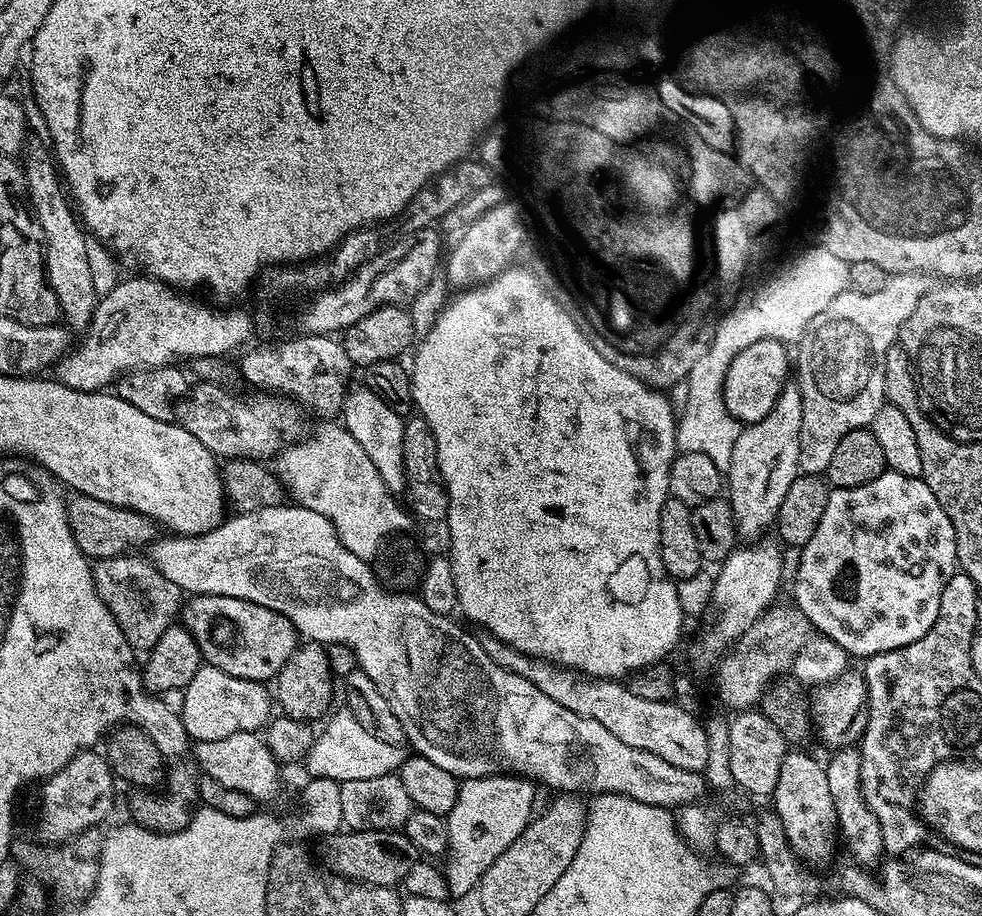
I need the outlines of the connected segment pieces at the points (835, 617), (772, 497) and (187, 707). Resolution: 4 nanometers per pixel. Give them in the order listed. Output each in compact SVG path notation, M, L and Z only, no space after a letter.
M885 470L881 476L874 478L874 482L866 482L866 486L832 488L828 493L826 511L818 522L818 530L814 530L810 542L799 549L798 556L800 561L796 564L796 581L792 584L792 592L796 595L795 607L800 609L800 613L810 621L819 635L833 639L852 658L867 658L874 654L893 652L910 646L910 642L918 642L922 634L926 634L926 630L934 626L934 618L938 618L938 602L942 590L950 577L958 571L954 526L950 518L946 518L946 510L942 510L938 498L934 498L934 490L930 490L930 486L926 486L926 482L919 476L907 476L891 470Z
M789 382L784 385L778 402L774 402L766 418L740 429L726 471L726 499L732 507L736 534L741 541L759 541L767 533L764 531L775 525L786 490L790 490L797 476L801 475L798 454L803 413L799 387Z
M201 666L198 674L182 689L184 701L178 704L180 721L193 741L230 738L239 732L259 733L274 712L274 700L258 680L234 678L211 666Z

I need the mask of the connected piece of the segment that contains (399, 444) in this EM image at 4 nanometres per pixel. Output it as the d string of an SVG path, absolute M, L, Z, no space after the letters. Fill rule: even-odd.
M363 383L349 387L344 393L342 407L342 426L366 450L366 458L374 462L374 470L382 474L382 482L388 485L388 491L400 494L405 491L406 481L404 479L404 426L405 417L397 412L393 405L387 404L378 394L364 387Z

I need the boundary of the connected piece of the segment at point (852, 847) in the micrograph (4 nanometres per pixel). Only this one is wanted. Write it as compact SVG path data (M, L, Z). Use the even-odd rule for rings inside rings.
M856 746L838 748L831 755L832 757L824 764L824 773L826 782L830 785L830 794L834 797L836 822L843 847L844 844L848 847L848 852L857 860L853 860L857 865L872 864L876 859L879 861L885 853L878 818L871 812L863 797L862 782L859 778L859 768L862 766L860 749Z

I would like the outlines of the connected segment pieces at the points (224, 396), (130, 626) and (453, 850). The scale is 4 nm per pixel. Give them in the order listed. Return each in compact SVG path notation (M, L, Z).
M210 382L196 383L176 410L177 421L217 459L259 459L275 457L283 447L302 435L301 407L290 399L260 392L250 401Z
M125 554L95 561L92 581L128 644L135 651L147 652L177 619L182 593L149 559L136 556L139 555Z
M515 774L480 776L476 780L464 780L459 785L456 804L446 816L448 830L446 860L448 860L448 865L443 865L442 868L449 893L453 897L455 895L464 896L468 891L471 893L480 883L480 879L483 878L484 871L522 834L524 828L527 827L534 816L532 807L536 804L536 788L537 785L533 781Z

